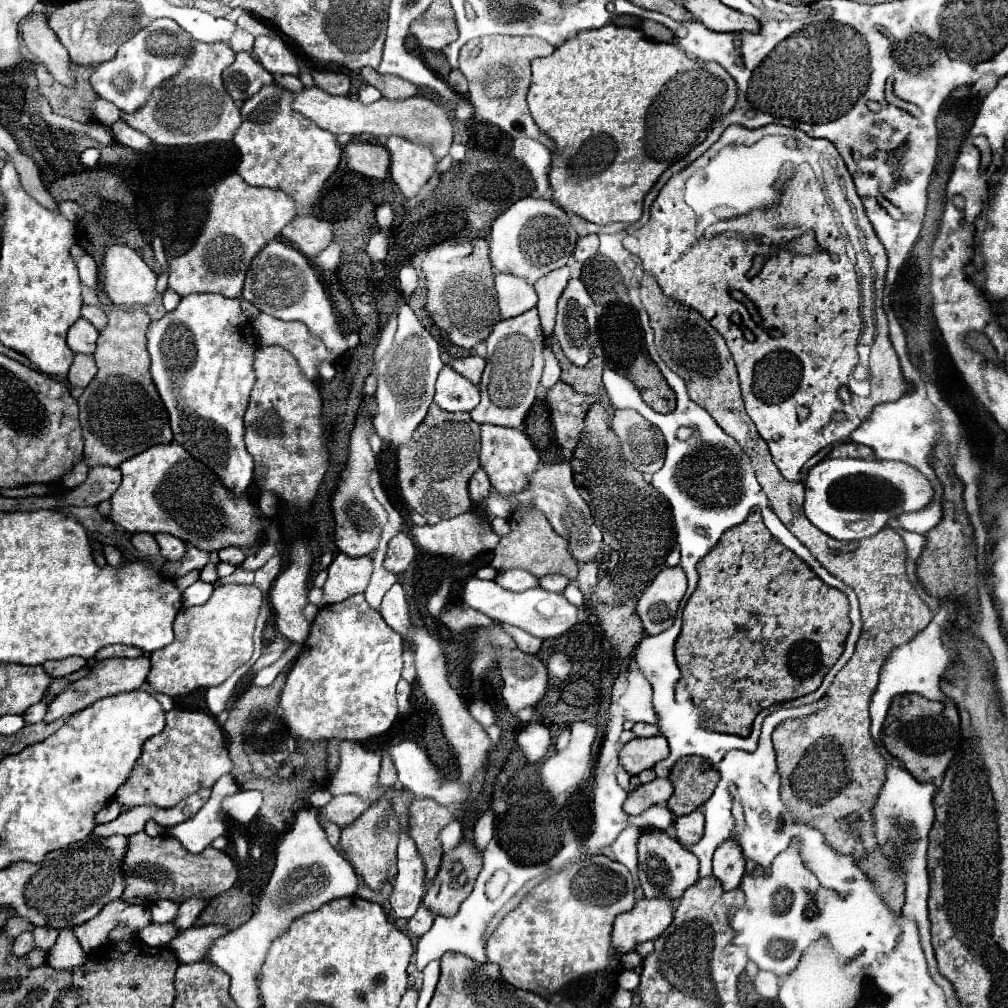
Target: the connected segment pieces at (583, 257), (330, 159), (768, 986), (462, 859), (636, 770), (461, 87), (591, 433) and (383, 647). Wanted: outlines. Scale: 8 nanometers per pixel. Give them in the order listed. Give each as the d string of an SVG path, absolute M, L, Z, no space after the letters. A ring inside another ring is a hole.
M585 235L585 237L579 237L573 257L575 257L579 263L583 263L583 261L587 261L591 255L595 255L597 249L599 249L599 239L597 239L597 235Z
M267 85L243 103L243 123L235 133L235 145L241 153L237 173L249 185L281 189L291 195L299 215L311 215L325 181L339 167L341 145L333 133L323 131L311 119L295 113L291 101L293 93L289 89Z
M759 971L757 979L755 979L755 989L759 995L763 995L765 999L775 999L779 993L779 977L771 971Z
M467 829L465 837L459 841L459 845L449 851L447 855L443 855L443 861L441 861L441 869L439 873L435 875L431 887L427 889L425 897L423 897L423 905L427 909L431 909L435 915L445 915L445 917L451 917L455 915L455 911L459 911L459 905L469 897L469 893L473 891L473 885L475 885L475 879L481 871L481 865L483 865L483 855L479 849L475 849L475 843L473 843L473 831Z
M663 735L649 739L631 739L621 749L621 765L631 773L639 775L645 769L651 769L655 763L663 761L669 755L669 745Z
M453 69L453 71L449 73L447 83L449 83L449 87L451 87L455 93L459 93L459 95L465 95L465 93L467 93L467 79L465 79L465 75L463 75L459 69Z
M553 339L553 351L563 369L561 381L573 385L579 393L595 395L597 401L591 405L585 417L585 429L579 439L577 449L573 451L571 467L575 485L579 487L581 497L591 507L591 515L595 523L603 529L605 545L609 547L609 557L599 557L599 581L589 595L591 607L597 611L601 619L601 627L607 637L607 653L609 657L617 657L619 671L627 669L627 663L633 659L635 645L643 639L643 623L635 611L635 605L647 585L655 579L655 575L665 567L667 555L675 549L675 525L671 505L661 497L661 493L643 481L643 475L635 471L631 465L625 465L619 455L619 441L611 431L613 407L603 389L601 371L603 361L593 357L585 367L573 365L557 341Z
M363 593L323 607L279 697L289 733L307 741L385 737L399 715L395 687L403 669L401 655L403 637L385 623L379 611L367 605Z

